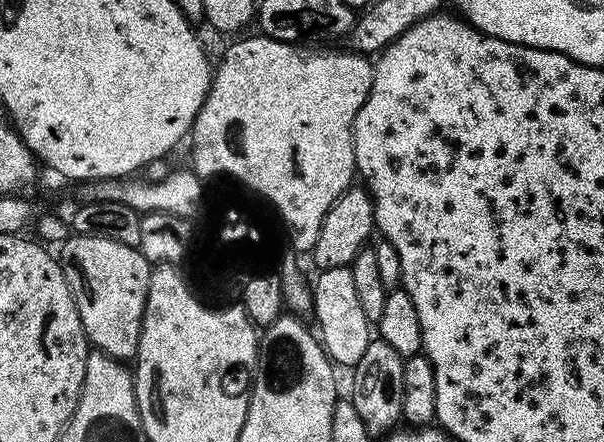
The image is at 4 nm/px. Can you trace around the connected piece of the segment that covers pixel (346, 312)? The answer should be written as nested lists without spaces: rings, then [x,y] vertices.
[[[350,267],[325,269],[313,280],[315,293],[315,312],[319,316],[317,335],[322,343],[323,351],[331,357],[336,365],[354,366],[361,362],[361,354],[365,354],[365,346],[373,339],[372,329],[365,318],[365,310],[361,310],[361,302],[357,302],[357,290],[353,283]]]

